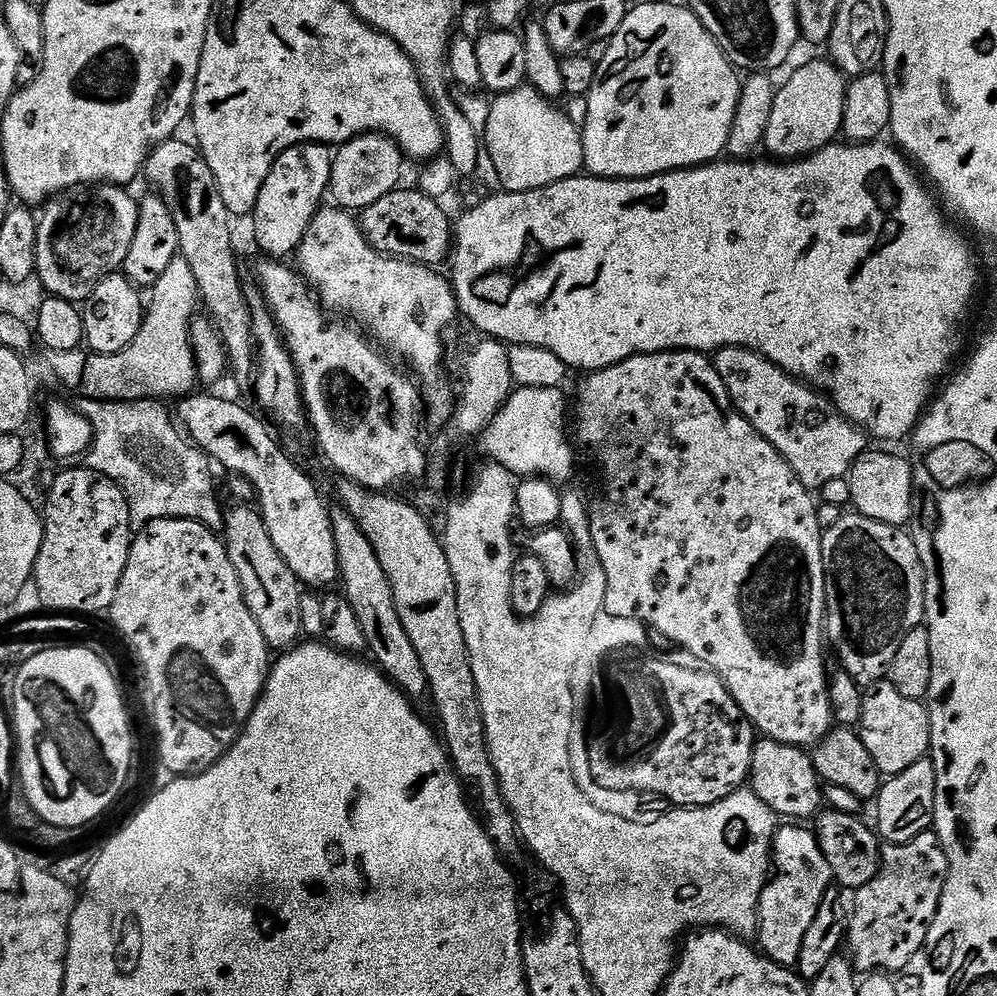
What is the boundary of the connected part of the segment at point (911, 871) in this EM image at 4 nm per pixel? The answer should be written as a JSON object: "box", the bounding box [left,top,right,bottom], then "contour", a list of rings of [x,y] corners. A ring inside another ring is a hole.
{"box":[846,831,948,974],"contour":[[[926,831],[905,844],[888,844],[883,849],[877,876],[856,892],[852,918],[848,922],[846,952],[857,973],[897,974],[896,972],[902,971],[912,959],[915,961],[923,953],[926,934],[930,934],[930,926],[938,914],[947,877],[948,855],[944,853],[944,848],[940,845],[940,839],[937,838],[935,831]]]}

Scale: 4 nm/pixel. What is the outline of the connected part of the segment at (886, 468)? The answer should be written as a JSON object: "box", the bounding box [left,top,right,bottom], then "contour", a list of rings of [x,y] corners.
{"box":[846,451,918,528],"contour":[[[864,451],[846,477],[850,482],[851,507],[855,515],[895,528],[911,525],[914,520],[914,505],[918,500],[916,483],[912,477],[913,467],[911,459],[903,460],[892,452]]]}

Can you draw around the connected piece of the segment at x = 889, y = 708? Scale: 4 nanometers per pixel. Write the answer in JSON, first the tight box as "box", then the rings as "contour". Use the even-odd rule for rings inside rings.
{"box":[858,678,932,778],"contour":[[[888,678],[877,680],[864,692],[858,734],[866,750],[870,750],[874,766],[878,766],[881,777],[884,778],[902,774],[902,770],[914,766],[914,762],[925,759],[932,746],[927,707],[921,701],[906,698],[900,691],[894,690],[892,681]]]}

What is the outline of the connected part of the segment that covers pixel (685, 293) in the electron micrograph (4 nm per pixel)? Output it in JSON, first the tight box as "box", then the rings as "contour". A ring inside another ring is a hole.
{"box":[450,142,980,440],"contour":[[[833,142],[818,150],[813,156],[801,156],[798,160],[777,162],[772,158],[721,158],[710,164],[701,164],[698,168],[685,168],[679,172],[664,172],[661,176],[648,176],[644,180],[604,180],[601,176],[579,174],[554,182],[542,189],[526,190],[525,193],[510,193],[497,191],[497,196],[488,196],[481,204],[476,204],[464,217],[454,224],[454,247],[450,253],[450,283],[456,291],[456,306],[461,317],[464,316],[485,337],[505,345],[525,344],[526,346],[542,347],[552,351],[565,364],[568,370],[577,368],[580,374],[597,372],[606,366],[614,366],[631,356],[654,354],[655,352],[702,352],[715,354],[719,348],[748,348],[751,352],[762,354],[770,362],[774,362],[782,371],[795,376],[817,389],[830,394],[830,399],[841,414],[851,424],[863,430],[869,437],[876,440],[900,440],[911,437],[934,396],[937,387],[936,380],[943,381],[949,375],[950,369],[957,363],[956,355],[964,344],[964,319],[972,308],[972,299],[976,296],[976,287],[980,284],[980,268],[976,265],[976,256],[972,253],[972,244],[955,228],[957,225],[946,218],[946,213],[938,203],[937,197],[930,191],[929,185],[922,179],[911,160],[900,151],[895,143],[869,142]]]}

